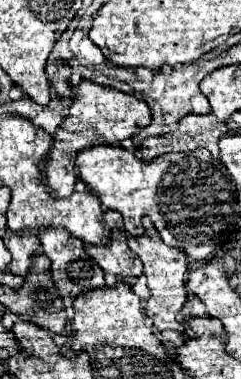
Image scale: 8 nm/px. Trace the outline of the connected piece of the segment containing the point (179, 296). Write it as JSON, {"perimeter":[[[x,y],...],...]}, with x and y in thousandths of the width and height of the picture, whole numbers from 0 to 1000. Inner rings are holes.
{"perimeter":[[[598,578],[598,620],[589,625],[564,625],[548,636],[531,636],[539,657],[589,683],[598,694],[598,726],[614,731],[614,763],[622,763],[622,784],[606,794],[606,810],[598,810],[598,826],[631,842],[639,863],[656,873],[680,873],[680,868],[714,868],[714,873],[739,873],[739,879],[772,879],[772,858],[755,847],[739,847],[739,831],[755,821],[755,810],[772,805],[772,673],[747,662],[747,657],[714,657],[697,646],[680,646],[680,636],[664,631],[647,599],[631,594],[622,578]]]}

